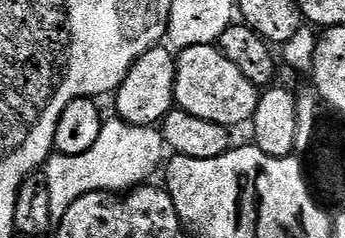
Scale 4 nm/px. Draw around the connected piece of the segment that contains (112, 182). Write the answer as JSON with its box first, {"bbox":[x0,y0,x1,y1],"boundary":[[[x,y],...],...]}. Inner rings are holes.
{"bbox":[43,117,167,221],"boundary":[[[120,117],[106,118],[101,125],[99,141],[87,149],[87,153],[78,155],[49,156],[43,174],[49,179],[51,189],[51,213],[54,220],[59,221],[79,197],[96,191],[111,191],[125,193],[135,187],[140,187],[162,166],[167,155],[164,137],[157,127],[136,127],[125,123]]]}

